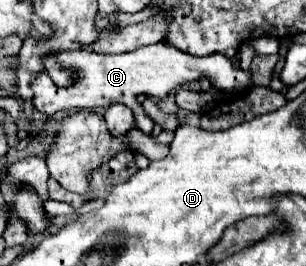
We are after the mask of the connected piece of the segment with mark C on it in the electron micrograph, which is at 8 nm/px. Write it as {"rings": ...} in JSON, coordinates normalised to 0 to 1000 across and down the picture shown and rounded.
{"rings":[[[536,154],[484,169],[484,177],[458,177],[425,199],[392,199],[392,207],[333,207],[333,199],[301,199],[301,192],[203,192],[183,207],[183,222],[196,237],[209,237],[216,252],[248,259],[261,274],[261,289],[222,335],[196,335],[196,327],[170,320],[170,297],[157,289],[150,267],[137,282],[124,282],[105,312],[118,417],[170,440],[190,417],[333,410],[366,387],[405,387],[435,417],[451,481],[477,508],[493,508],[503,459],[444,376],[444,361],[458,350],[471,350],[484,365],[536,372],[556,350],[556,335],[569,335],[595,312],[647,305],[660,289],[673,289],[719,342],[804,335],[824,320],[817,267],[771,252],[732,207],[699,199],[693,214],[627,214],[621,199],[601,199]]]}

